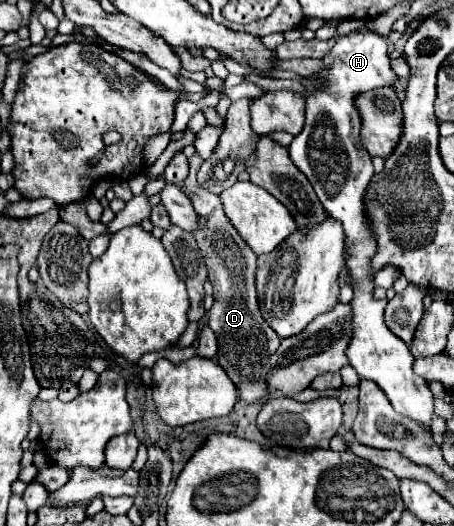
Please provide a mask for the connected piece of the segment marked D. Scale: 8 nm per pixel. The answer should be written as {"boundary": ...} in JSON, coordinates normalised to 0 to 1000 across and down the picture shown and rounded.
{"boundary":[[[430,293],[416,298],[416,337],[403,348],[407,367],[416,371],[430,401],[443,409],[447,424],[438,424],[438,439],[430,439],[430,454],[438,462],[438,477],[456,500],[460,534],[474,549],[474,576],[456,595],[460,622],[482,644],[482,667],[474,686],[500,705],[509,724],[526,740],[526,759],[540,766],[566,766],[584,759],[584,721],[588,705],[597,702],[593,679],[615,660],[615,637],[597,629],[593,614],[579,606],[570,591],[566,553],[562,553],[562,511],[566,511],[566,485],[535,462],[531,447],[518,439],[500,409],[491,409],[491,394],[482,375],[460,367],[434,348],[434,321],[443,317],[447,302]]]}

